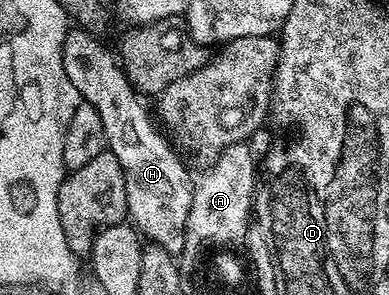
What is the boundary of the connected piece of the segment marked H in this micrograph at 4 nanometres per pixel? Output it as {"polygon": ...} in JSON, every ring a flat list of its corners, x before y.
{"polygon":[[81,28,67,29,62,45,64,72,68,80,72,80,72,88,76,88,79,99,92,104,96,112,100,112,106,145,116,160,120,160,120,168,126,170,126,212,129,221,139,235,145,236,153,245,167,250,170,255,181,255,186,249,186,225,188,212,192,208,195,179,190,179,182,163,183,155,159,129,152,114,150,119,142,103,145,101,126,79,121,61,102,41,99,35]]}

